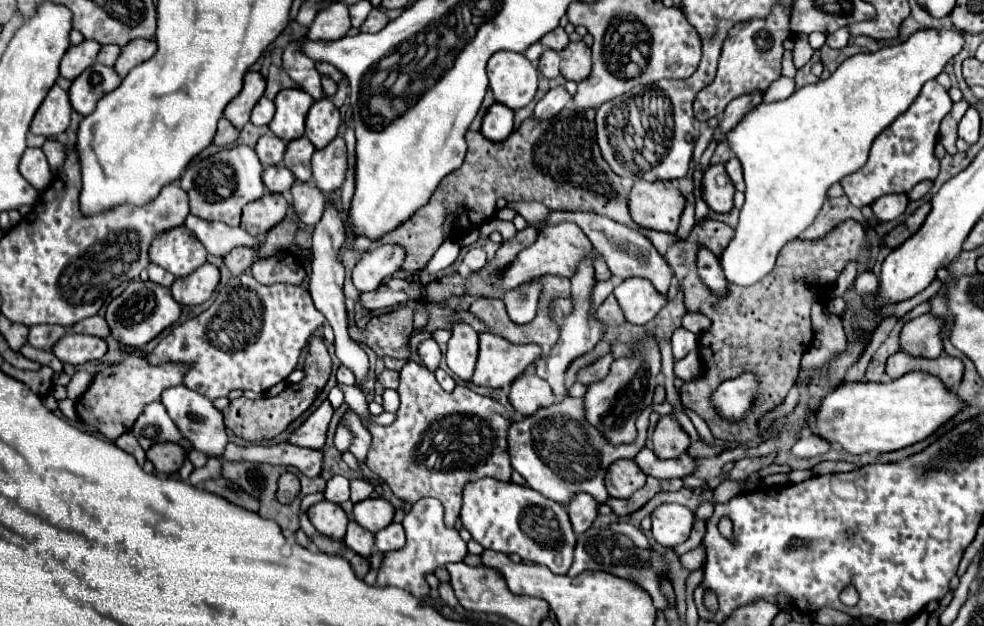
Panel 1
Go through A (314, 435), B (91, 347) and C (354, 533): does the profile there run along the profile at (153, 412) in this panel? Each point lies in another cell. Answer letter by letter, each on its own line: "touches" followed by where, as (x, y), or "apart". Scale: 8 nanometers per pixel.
A: apart
B: apart
C: apart

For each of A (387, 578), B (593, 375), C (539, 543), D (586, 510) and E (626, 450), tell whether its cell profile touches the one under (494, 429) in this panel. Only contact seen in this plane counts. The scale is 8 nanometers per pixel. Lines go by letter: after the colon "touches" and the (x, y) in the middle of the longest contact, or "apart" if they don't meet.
A: touches (441, 506)
B: apart
C: touches (477, 479)
D: apart
E: touches (505, 447)

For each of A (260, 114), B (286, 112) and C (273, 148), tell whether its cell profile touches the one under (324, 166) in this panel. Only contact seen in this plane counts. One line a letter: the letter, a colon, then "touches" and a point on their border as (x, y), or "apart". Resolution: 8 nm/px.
A: apart
B: apart
C: apart

